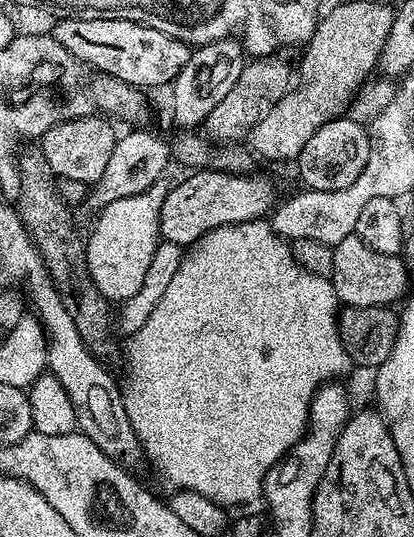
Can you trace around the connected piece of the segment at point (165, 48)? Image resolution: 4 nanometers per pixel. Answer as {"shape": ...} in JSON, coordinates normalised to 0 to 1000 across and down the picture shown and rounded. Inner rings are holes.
{"shape":[[[152,32],[128,52],[133,74],[203,121],[222,117],[232,134],[271,140],[316,162],[394,162],[413,158],[464,102],[464,89],[382,54],[300,35],[174,35]]]}

